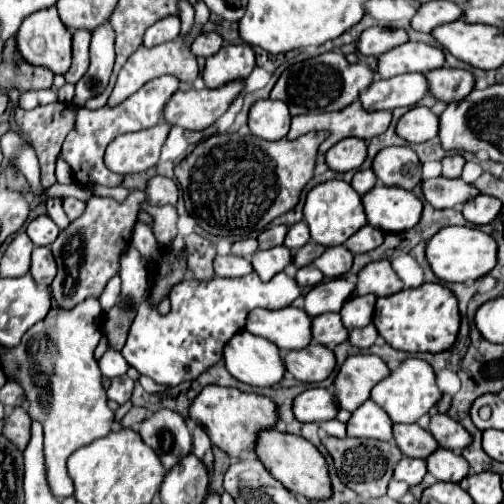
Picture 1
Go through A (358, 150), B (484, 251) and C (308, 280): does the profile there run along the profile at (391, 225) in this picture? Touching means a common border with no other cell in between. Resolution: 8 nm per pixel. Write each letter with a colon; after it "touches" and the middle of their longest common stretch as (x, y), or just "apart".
A: apart
B: apart
C: apart

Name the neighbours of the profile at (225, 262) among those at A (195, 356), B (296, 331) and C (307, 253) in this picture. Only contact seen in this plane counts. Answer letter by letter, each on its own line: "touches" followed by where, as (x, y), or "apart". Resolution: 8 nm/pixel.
A: touches (233, 277)
B: apart
C: apart

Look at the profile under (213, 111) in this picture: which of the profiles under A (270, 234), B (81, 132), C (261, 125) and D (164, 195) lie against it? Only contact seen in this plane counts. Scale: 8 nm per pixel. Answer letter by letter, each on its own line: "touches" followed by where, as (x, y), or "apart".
A: apart
B: touches (167, 103)
C: apart
D: apart

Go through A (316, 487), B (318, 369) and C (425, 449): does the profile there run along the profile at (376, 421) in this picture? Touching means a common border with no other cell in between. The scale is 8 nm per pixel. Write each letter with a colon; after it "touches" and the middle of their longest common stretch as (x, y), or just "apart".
A: apart
B: apart
C: touches (392, 431)

